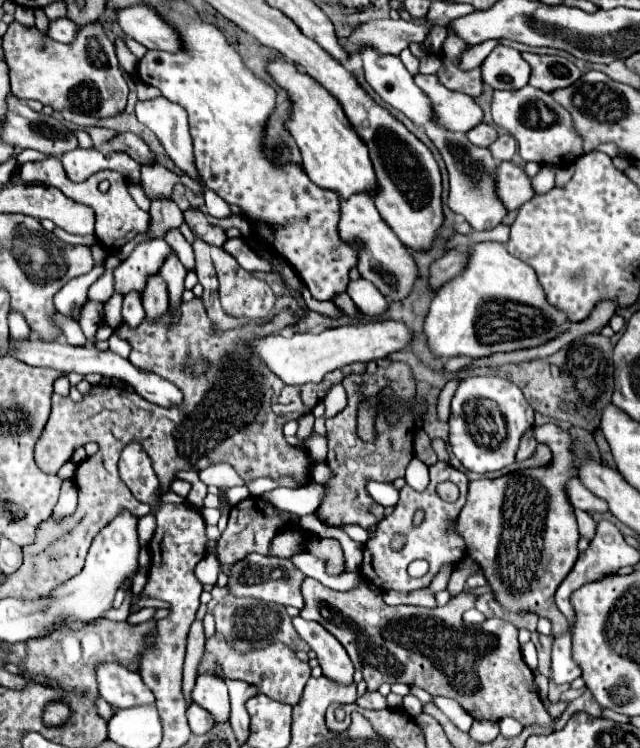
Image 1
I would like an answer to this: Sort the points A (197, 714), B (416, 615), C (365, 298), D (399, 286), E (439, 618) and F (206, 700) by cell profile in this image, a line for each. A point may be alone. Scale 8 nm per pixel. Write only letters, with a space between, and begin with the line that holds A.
A
B E
C
D
F

